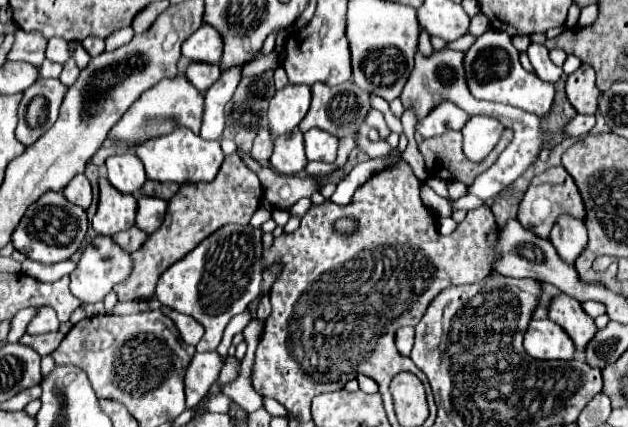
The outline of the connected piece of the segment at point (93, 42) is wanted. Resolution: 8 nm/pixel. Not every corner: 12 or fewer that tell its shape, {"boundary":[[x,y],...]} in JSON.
{"boundary":[[85,38],[83,48],[89,56],[99,56],[105,50],[101,38]]}

